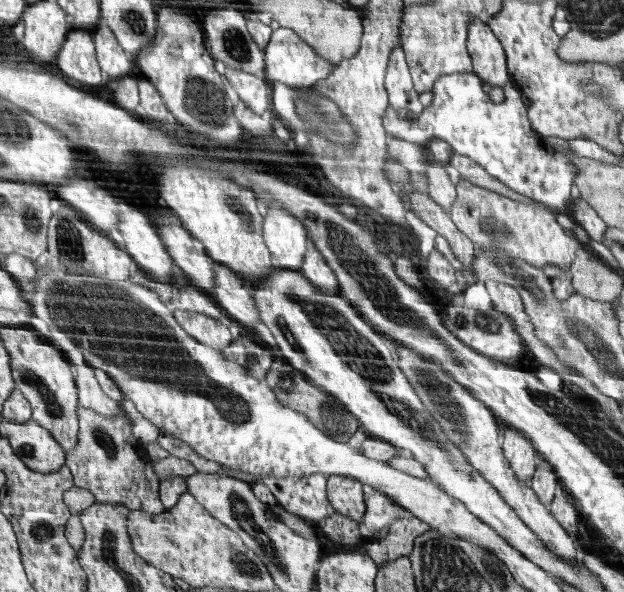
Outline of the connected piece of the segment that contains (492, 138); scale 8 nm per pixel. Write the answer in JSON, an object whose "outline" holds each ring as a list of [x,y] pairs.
{"outline":[[[453,73],[445,75],[435,83],[433,87],[433,100],[422,113],[411,118],[411,114],[399,115],[387,106],[387,112],[383,116],[383,128],[388,136],[386,144],[391,136],[398,137],[415,144],[430,144],[435,139],[446,140],[454,151],[469,157],[481,165],[488,174],[511,188],[517,194],[527,196],[534,202],[546,205],[553,211],[559,211],[566,216],[571,216],[571,199],[575,197],[574,178],[578,174],[577,167],[570,162],[565,155],[558,153],[551,147],[546,137],[539,136],[528,121],[526,106],[522,103],[519,91],[511,84],[507,88],[507,100],[498,105],[487,90],[488,86],[477,73]]]}

